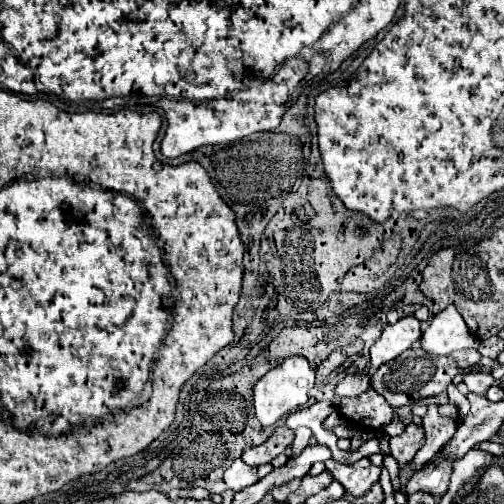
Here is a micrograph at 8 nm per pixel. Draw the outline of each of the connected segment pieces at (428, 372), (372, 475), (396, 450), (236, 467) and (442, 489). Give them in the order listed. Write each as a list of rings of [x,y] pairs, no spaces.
[[[416,346],[416,348],[406,350],[406,354],[400,354],[398,358],[394,358],[394,362],[380,366],[372,374],[372,388],[378,390],[378,394],[382,394],[390,402],[392,408],[398,408],[404,404],[412,404],[412,400],[416,402],[416,400],[440,394],[442,390],[448,388],[448,384],[452,382],[456,374],[460,374],[468,366],[478,364],[478,360],[480,360],[480,352],[472,348],[460,350],[448,356],[432,356],[424,348]]]
[[[362,458],[350,466],[328,460],[326,468],[350,494],[366,494],[366,490],[370,490],[370,486],[380,480],[380,468],[374,466],[368,458]]]
[[[410,422],[406,426],[402,436],[396,436],[390,440],[392,456],[398,460],[400,468],[408,466],[412,462],[412,458],[422,448],[422,444],[424,444],[424,428],[420,424],[414,424],[414,422]]]
[[[238,458],[238,460],[234,460],[232,466],[224,472],[224,480],[226,480],[226,486],[228,486],[230,490],[240,492],[242,488],[254,484],[254,482],[258,480],[258,476],[256,476],[256,468],[252,468],[252,466],[248,468],[248,466],[242,464],[240,458]]]
[[[438,462],[438,466],[430,466],[430,470],[416,472],[408,482],[404,492],[410,496],[414,492],[430,492],[430,494],[446,494],[450,484],[452,466],[450,462]]]

